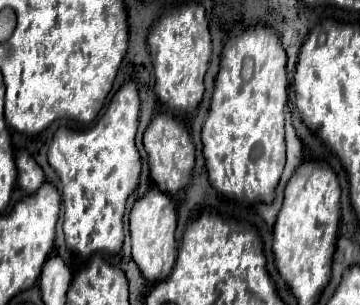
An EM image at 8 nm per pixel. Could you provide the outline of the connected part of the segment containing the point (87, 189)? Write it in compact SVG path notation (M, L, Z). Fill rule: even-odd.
M134 81L124 83L112 97L106 113L96 127L70 131L60 127L48 149L48 163L62 181L64 237L66 247L80 255L96 251L118 253L124 241L124 207L140 179L140 153L134 137L138 129L140 99Z

